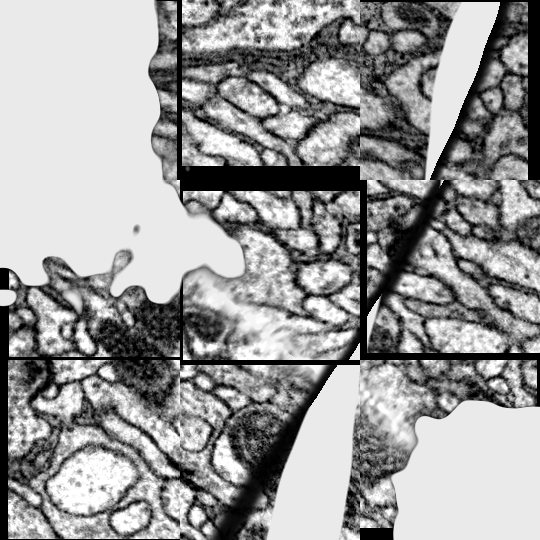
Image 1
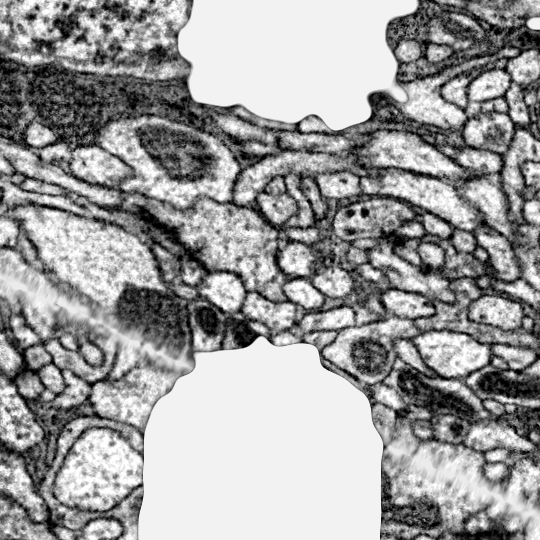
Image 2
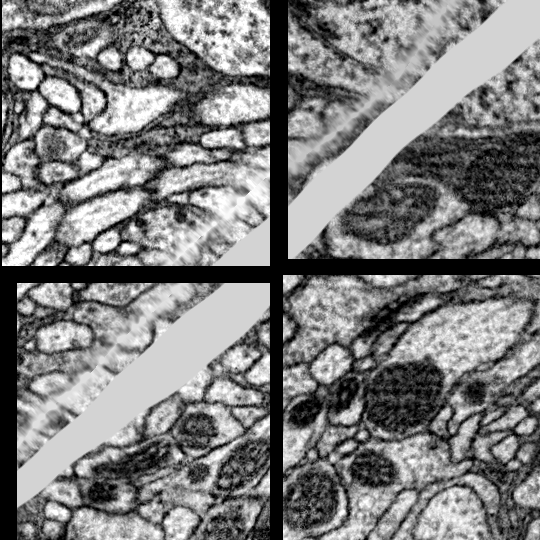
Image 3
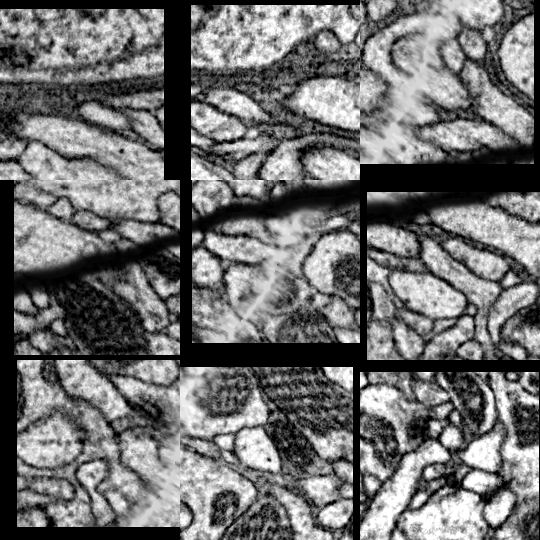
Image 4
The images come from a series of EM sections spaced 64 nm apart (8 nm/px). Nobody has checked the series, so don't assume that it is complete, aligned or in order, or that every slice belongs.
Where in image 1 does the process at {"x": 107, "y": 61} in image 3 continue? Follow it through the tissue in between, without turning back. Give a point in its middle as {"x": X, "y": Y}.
{"x": 407, "y": 41}

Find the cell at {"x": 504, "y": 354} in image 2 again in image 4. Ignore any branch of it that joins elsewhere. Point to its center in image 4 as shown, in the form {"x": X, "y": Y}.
{"x": 522, "y": 296}

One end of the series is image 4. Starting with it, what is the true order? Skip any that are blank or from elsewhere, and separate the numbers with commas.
4, 1, 2, 3

